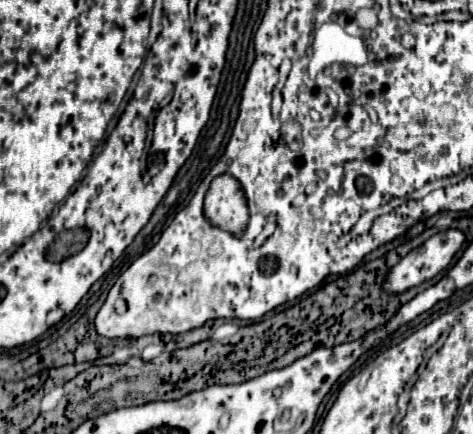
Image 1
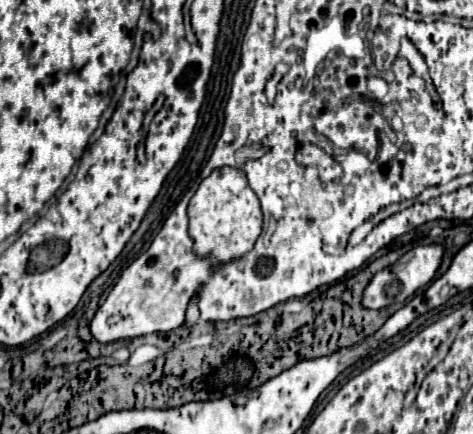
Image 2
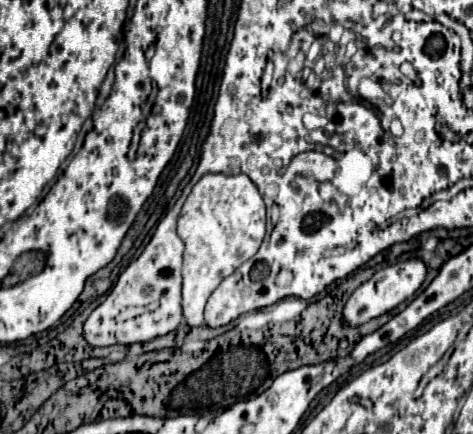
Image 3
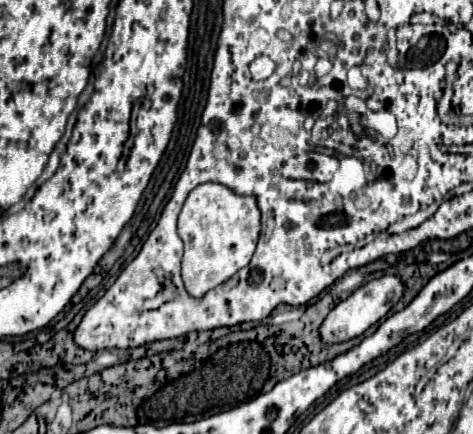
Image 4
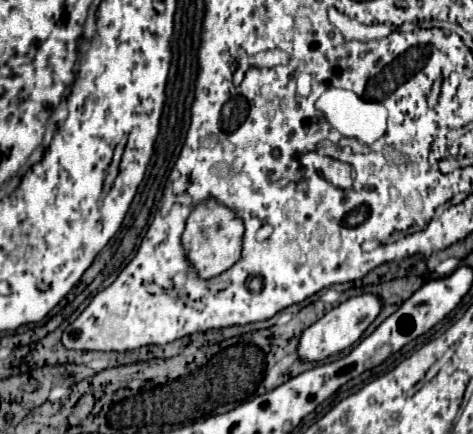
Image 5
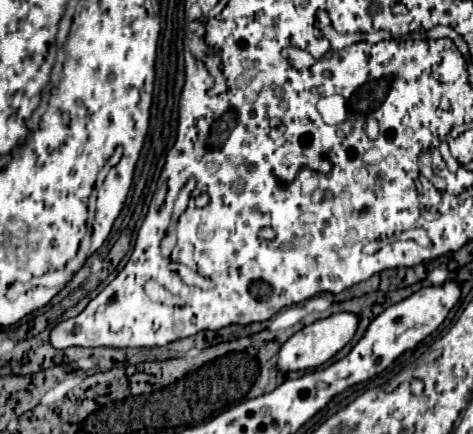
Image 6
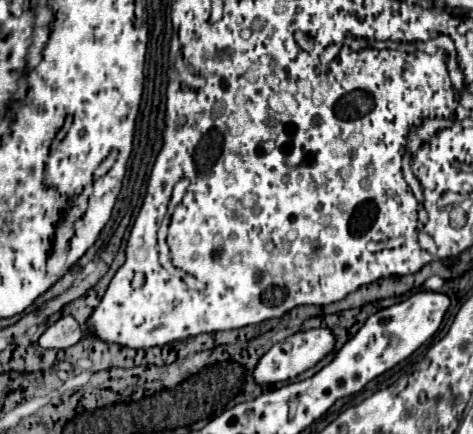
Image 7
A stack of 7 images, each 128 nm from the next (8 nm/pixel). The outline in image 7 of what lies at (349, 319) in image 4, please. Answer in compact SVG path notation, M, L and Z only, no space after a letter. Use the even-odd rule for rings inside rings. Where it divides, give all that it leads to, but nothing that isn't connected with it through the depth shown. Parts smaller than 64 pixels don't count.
M318 328L318 330L306 330L306 332L296 332L290 338L274 344L256 364L252 376L256 384L276 384L276 382L286 382L302 374L304 370L312 368L316 362L320 362L330 350L334 348L334 334L330 330Z

